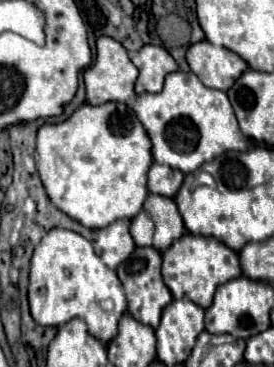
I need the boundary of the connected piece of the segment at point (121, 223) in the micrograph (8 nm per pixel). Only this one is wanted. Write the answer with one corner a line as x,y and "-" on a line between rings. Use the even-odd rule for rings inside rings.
119,219
99,229
95,233
93,247
95,247
95,253
109,269
117,269
135,251
135,243
129,231
129,221

